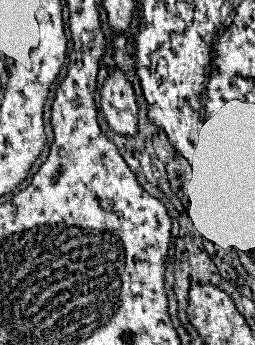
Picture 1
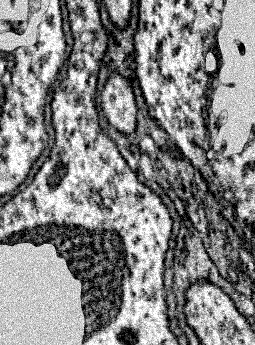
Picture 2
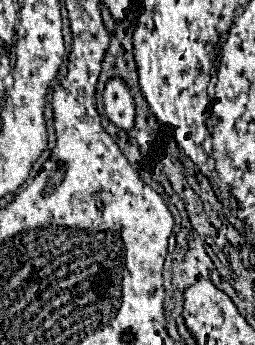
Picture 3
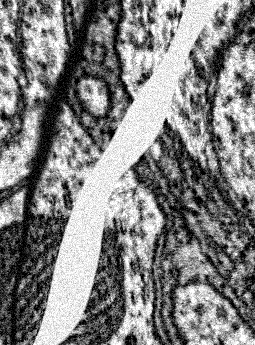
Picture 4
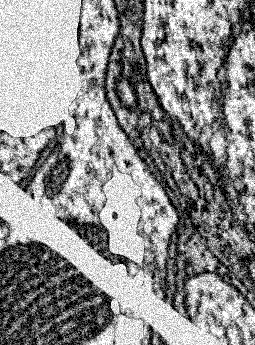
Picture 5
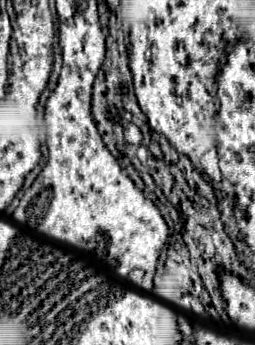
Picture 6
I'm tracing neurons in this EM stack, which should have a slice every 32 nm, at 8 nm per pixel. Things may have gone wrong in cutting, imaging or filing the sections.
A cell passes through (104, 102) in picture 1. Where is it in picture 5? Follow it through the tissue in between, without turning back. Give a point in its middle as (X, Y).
(128, 94)

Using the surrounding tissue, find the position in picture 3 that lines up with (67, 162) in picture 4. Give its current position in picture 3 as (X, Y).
(98, 172)

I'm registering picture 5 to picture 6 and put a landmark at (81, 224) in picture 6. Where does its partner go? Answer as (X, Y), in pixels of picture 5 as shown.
(97, 199)

